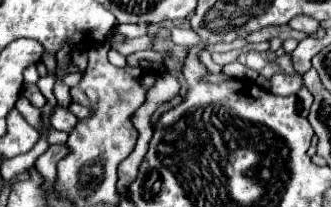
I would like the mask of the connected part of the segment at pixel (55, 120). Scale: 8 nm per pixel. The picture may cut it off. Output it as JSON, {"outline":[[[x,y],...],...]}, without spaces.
{"outline":[[[56,104],[50,112],[50,124],[56,128],[56,130],[64,130],[64,132],[72,132],[74,124],[78,122],[78,118],[68,110],[68,108],[62,108],[60,104]]]}

